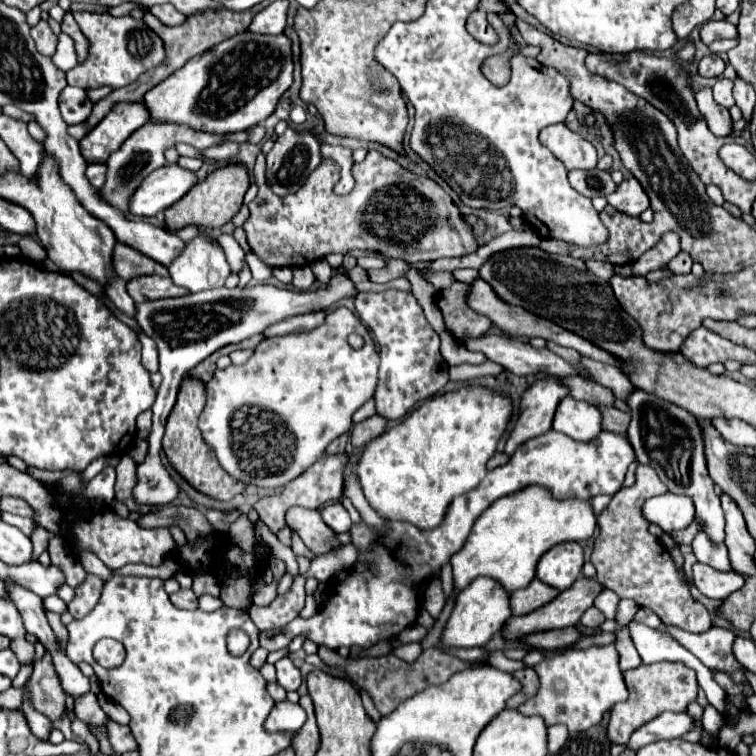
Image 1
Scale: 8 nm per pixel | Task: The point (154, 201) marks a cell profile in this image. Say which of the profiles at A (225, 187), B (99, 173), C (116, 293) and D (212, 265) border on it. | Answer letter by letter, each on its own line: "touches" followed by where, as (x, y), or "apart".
A: touches (180, 198)
B: apart
C: apart
D: apart

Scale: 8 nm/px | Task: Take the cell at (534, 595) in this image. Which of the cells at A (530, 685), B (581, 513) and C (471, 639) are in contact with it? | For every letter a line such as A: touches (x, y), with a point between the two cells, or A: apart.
A: apart
B: touches (523, 588)
C: touches (508, 605)

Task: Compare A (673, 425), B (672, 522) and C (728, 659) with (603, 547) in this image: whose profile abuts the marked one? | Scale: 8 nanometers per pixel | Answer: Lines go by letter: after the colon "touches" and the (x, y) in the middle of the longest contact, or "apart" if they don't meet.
A: touches (657, 474)
B: touches (645, 503)
C: touches (687, 630)

